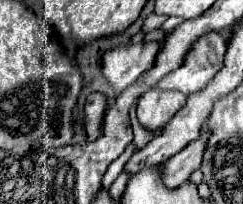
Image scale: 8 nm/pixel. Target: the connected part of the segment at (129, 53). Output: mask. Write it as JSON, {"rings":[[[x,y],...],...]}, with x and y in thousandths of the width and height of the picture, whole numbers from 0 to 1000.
{"rings":[[[650,206],[609,216],[527,216],[469,235],[428,265],[420,363],[477,461],[502,461],[551,392],[568,392],[617,324],[634,324],[642,265],[658,245]]]}

